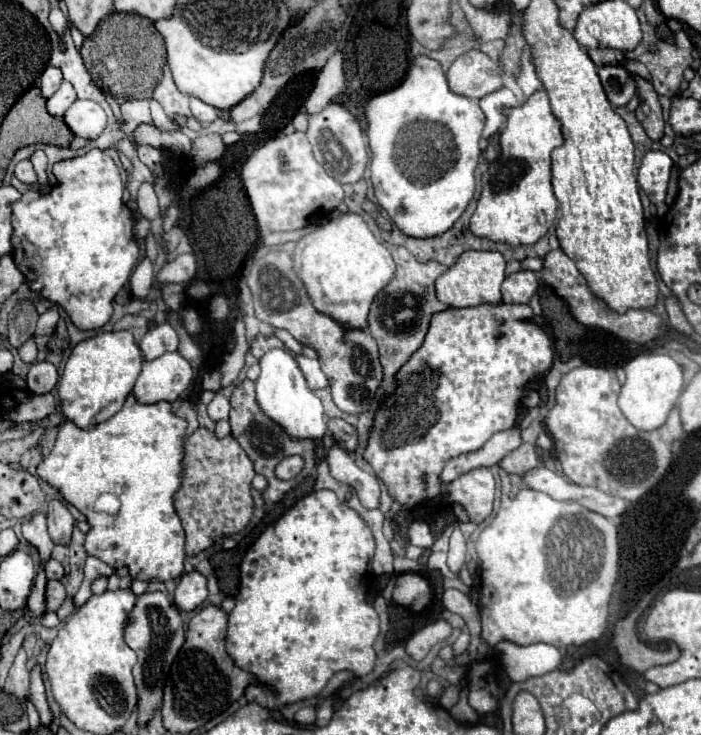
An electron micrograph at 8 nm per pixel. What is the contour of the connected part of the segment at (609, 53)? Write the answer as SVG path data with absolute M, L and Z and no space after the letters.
M589 48L587 50L589 58L595 64L607 64L607 62L621 62L625 56L621 50L613 50L613 48Z

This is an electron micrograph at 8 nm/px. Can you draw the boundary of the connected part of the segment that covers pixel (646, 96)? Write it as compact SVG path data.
M635 78L637 80L637 88L639 88L639 108L635 110L637 114L637 120L641 122L641 126L645 128L647 136L653 140L653 142L659 142L663 138L663 128L665 128L665 122L663 122L663 114L661 114L661 104L659 104L659 96L655 94L653 86L643 80L643 78Z

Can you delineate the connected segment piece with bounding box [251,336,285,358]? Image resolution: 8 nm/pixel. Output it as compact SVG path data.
M271 336L271 338L257 338L257 340L253 342L253 346L251 346L251 352L253 352L255 358L259 358L265 350L269 350L269 348L273 348L273 346L281 346L281 348L285 348L283 342L281 342L279 338Z

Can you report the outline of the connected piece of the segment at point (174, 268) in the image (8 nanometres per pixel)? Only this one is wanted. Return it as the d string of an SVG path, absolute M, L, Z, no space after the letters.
M181 254L173 262L167 262L159 272L159 282L177 282L185 284L189 282L197 272L197 258L195 254Z

